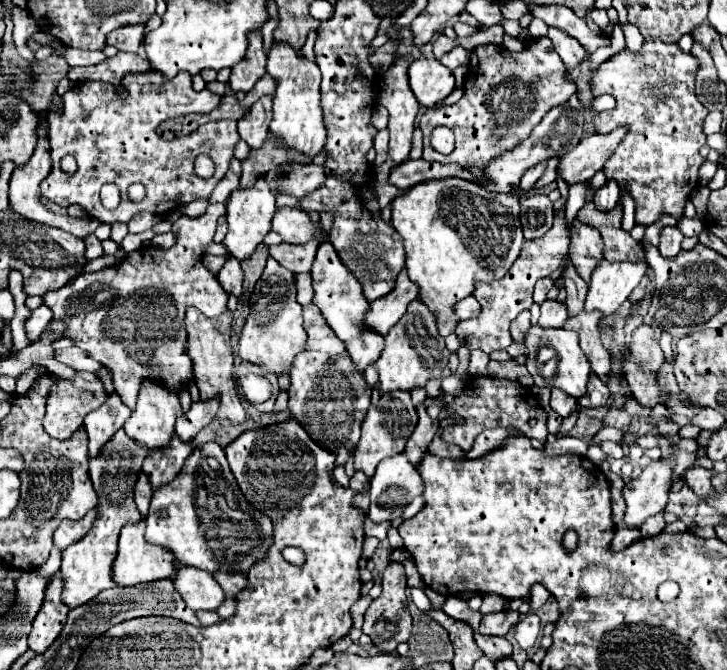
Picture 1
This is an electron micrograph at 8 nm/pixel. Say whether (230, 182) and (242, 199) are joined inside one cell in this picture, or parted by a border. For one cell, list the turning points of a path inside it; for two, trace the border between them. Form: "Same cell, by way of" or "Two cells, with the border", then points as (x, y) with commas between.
Two cells, with the border (226, 205), (226, 203), (229, 201), (230, 195), (239, 187)

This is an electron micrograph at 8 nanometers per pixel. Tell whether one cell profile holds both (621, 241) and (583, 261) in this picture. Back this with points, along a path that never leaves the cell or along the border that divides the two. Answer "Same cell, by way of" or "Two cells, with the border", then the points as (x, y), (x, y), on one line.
Two cells, with the border (576, 219), (579, 219), (579, 222), (585, 223), (587, 226), (594, 226), (598, 231), (600, 231), (601, 238), (603, 239), (604, 244), (604, 259)

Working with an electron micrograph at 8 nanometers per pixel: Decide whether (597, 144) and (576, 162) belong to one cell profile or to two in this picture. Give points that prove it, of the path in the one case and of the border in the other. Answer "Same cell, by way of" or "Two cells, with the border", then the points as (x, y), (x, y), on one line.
Same cell, by way of (577, 163)

